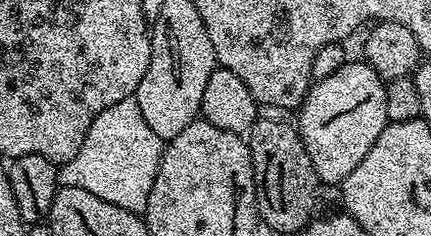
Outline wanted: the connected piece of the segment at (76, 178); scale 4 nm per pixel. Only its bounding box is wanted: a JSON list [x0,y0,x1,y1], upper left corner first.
[59,96,165,214]

